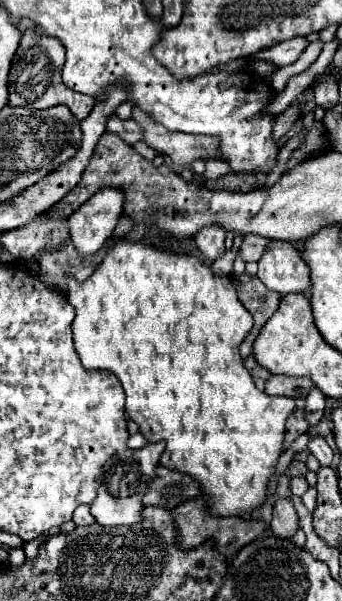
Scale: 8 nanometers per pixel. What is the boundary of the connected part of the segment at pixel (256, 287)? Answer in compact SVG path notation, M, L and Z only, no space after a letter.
M242 273L238 277L232 277L232 283L234 283L234 289L236 289L242 305L254 317L254 327L252 327L252 331L248 333L248 337L240 345L240 355L248 357L248 355L252 355L252 341L260 333L262 325L278 309L278 303L280 303L282 295L276 293L276 291L266 289L266 285L262 285L262 281L258 281L258 277L246 275L246 273Z

